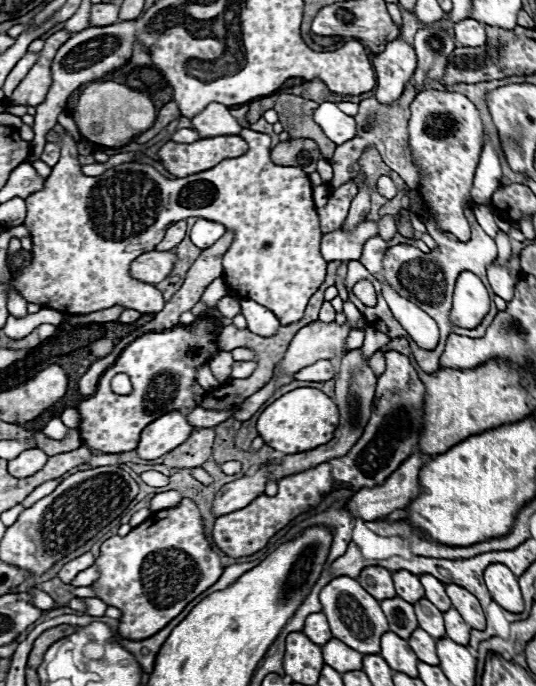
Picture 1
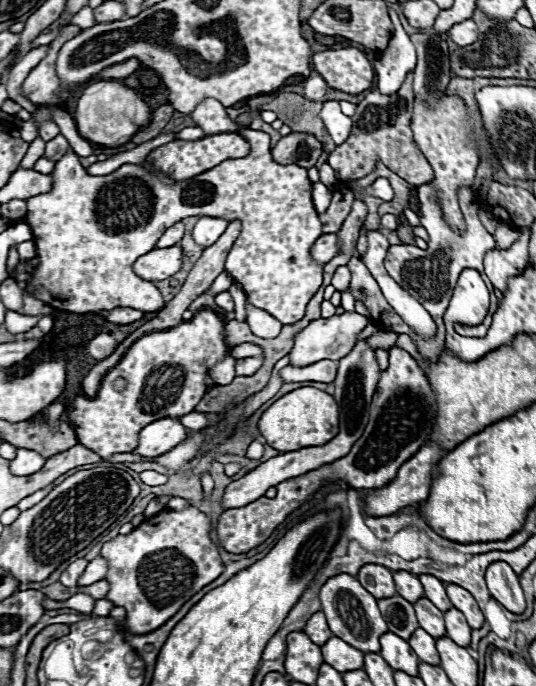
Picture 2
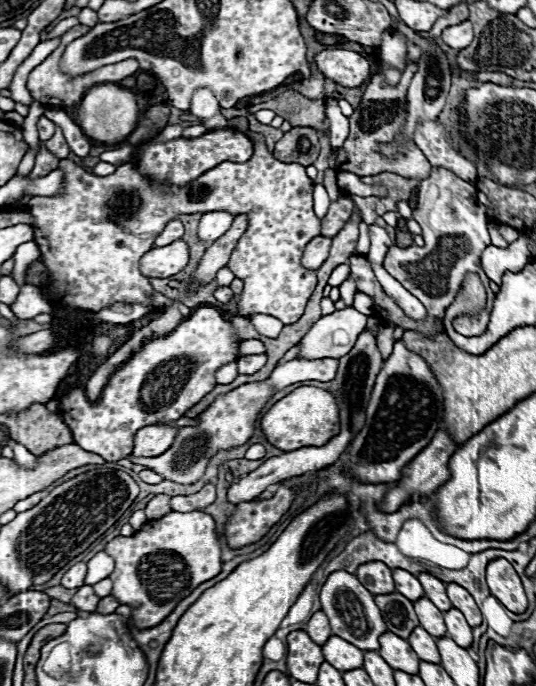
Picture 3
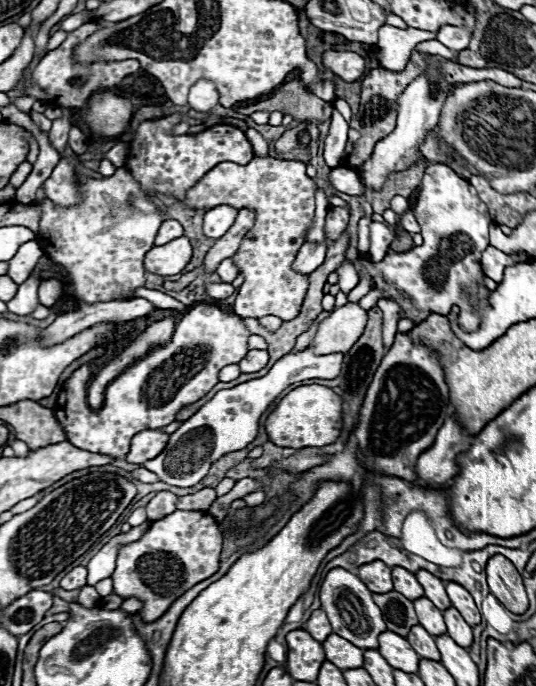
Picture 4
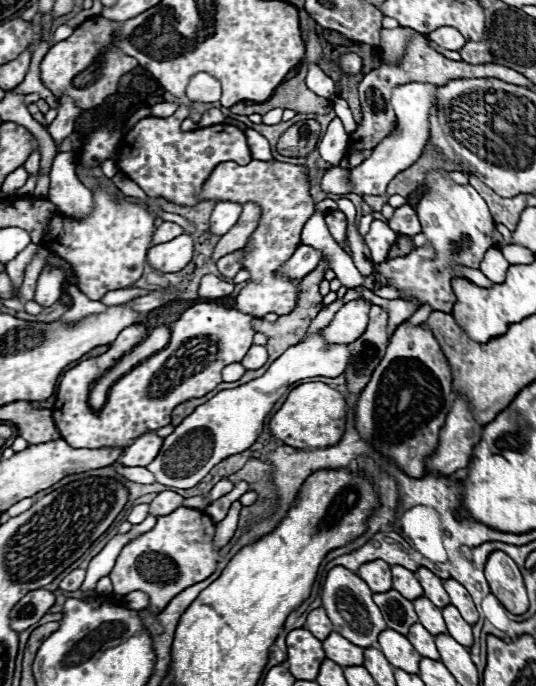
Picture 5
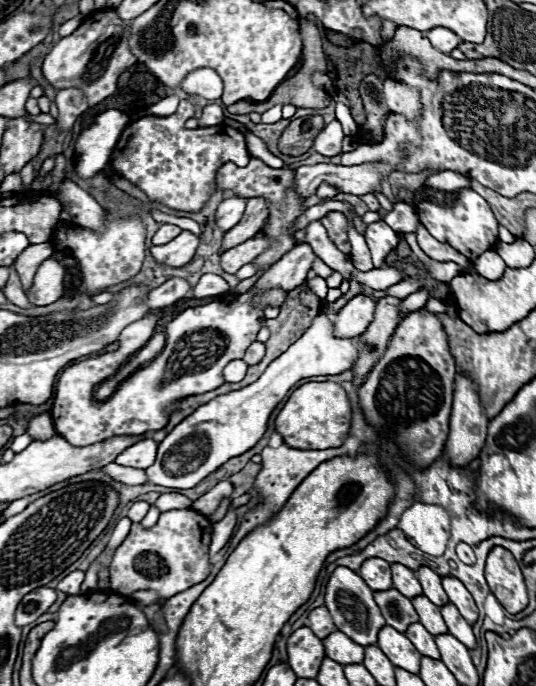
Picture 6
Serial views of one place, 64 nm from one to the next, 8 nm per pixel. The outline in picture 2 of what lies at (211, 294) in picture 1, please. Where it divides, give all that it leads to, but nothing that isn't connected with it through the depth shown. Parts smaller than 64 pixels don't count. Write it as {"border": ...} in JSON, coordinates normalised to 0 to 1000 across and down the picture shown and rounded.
{"border":[[[414,397],[399,411],[396,411],[396,417],[392,417],[392,429],[396,431],[407,431],[407,426],[422,426],[425,420],[433,417],[433,405],[422,399],[422,397]]]}

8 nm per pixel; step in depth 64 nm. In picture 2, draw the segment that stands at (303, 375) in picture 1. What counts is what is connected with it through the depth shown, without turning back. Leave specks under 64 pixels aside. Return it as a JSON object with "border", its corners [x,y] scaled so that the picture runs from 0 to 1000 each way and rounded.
{"border":[[[597,525],[567,536],[534,534],[522,539],[530,557],[619,557],[627,551],[627,528]]]}

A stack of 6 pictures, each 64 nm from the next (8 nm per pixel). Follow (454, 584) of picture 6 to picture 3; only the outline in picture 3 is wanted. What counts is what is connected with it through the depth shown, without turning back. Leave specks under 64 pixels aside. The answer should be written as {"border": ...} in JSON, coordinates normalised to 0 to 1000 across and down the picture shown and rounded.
{"border":[[[836,851],[836,872],[843,875],[843,883],[854,886],[854,889],[869,898],[869,904],[873,904],[873,910],[877,910],[881,915],[884,915],[884,913],[896,913],[899,895],[896,895],[896,889],[892,889],[884,872],[881,872],[862,854],[854,854],[854,851]]]}

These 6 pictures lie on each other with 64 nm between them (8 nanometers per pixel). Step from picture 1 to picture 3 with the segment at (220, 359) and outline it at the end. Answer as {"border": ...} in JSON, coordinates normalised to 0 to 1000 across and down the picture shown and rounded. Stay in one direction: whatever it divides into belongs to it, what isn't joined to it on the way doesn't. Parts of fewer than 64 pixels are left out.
{"border":[[[429,528],[429,531],[418,531],[414,536],[407,536],[407,542],[399,545],[403,557],[407,560],[429,560],[437,551],[444,548],[444,539],[440,539],[440,528]]]}

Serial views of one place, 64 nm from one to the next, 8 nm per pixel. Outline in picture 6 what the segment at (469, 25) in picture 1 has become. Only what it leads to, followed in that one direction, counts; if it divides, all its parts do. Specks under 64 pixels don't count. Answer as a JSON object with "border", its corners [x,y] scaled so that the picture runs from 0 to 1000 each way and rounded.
{"border":[[[806,41],[795,47],[795,55],[806,61],[810,70],[817,70],[821,76],[836,79],[843,76],[847,70],[858,67],[862,58],[854,58],[854,52],[847,47],[840,47],[836,41]]]}

